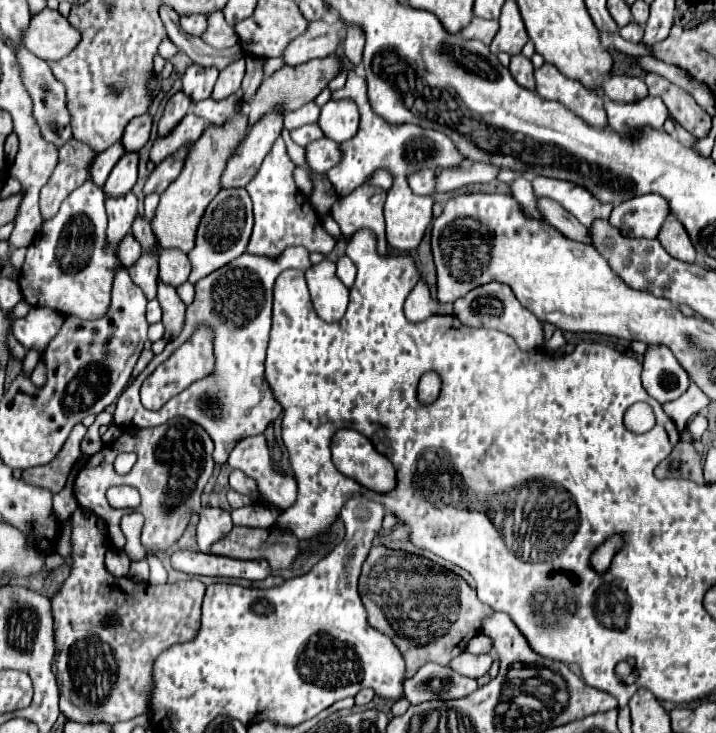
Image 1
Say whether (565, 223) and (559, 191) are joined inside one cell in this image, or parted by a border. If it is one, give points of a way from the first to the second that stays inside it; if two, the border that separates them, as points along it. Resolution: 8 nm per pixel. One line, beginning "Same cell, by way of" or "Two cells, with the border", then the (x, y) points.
Two cells, with the border (538, 197), (550, 198), (558, 202), (583, 226), (590, 228)

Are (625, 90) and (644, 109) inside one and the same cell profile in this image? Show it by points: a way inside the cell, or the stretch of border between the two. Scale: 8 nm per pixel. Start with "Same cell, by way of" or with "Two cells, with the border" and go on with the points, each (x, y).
Two cells, with the border (604, 98), (610, 98), (613, 102), (622, 102), (628, 104), (642, 100), (643, 98), (646, 98), (648, 95)

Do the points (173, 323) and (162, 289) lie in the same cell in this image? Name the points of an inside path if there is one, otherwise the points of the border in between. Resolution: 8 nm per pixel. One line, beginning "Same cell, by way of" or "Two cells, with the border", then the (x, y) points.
Same cell, by way of (170, 305)

